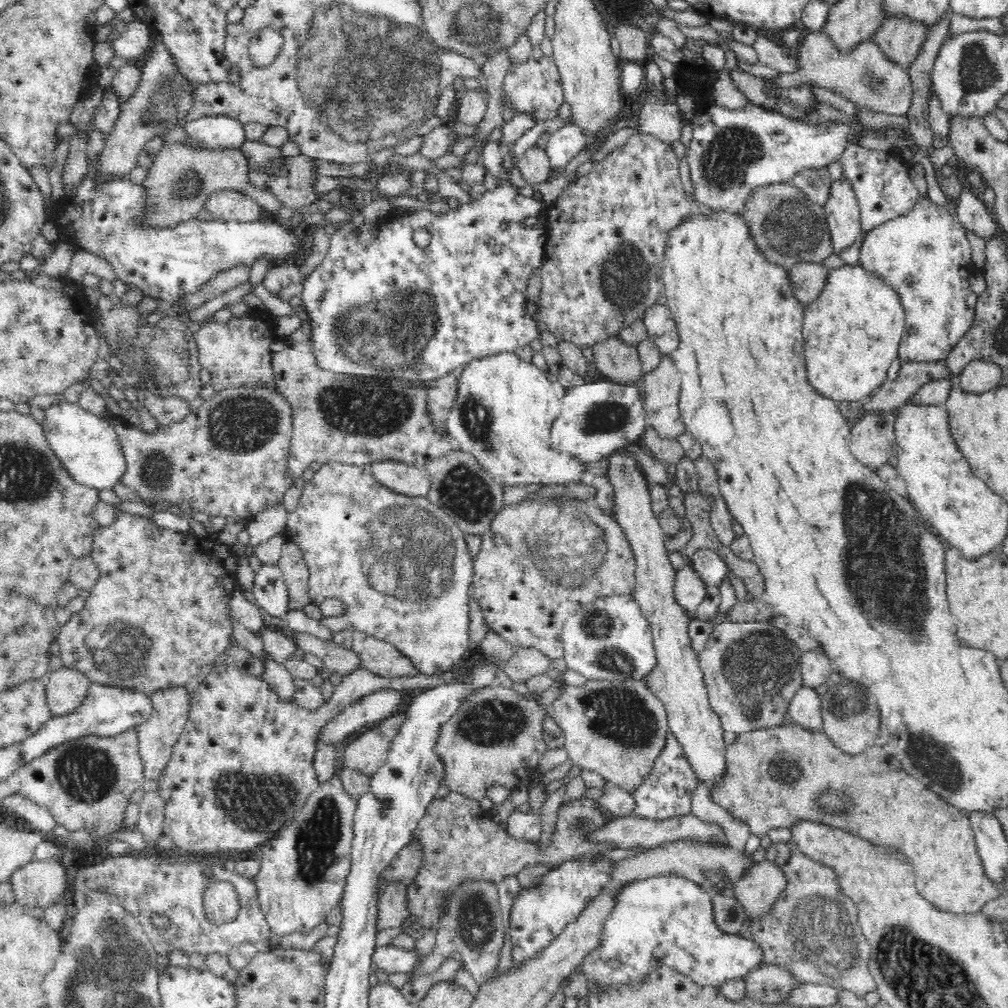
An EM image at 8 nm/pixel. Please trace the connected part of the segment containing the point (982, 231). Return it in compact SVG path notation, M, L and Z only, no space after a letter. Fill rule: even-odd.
M962 186L958 194L956 218L964 225L964 228L974 229L980 235L988 235L988 238L1000 235L990 210L966 186Z

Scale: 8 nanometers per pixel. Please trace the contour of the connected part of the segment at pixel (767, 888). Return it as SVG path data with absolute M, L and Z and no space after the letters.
M763 861L732 887L731 894L744 909L745 920L754 923L769 913L784 886L784 875L772 863Z

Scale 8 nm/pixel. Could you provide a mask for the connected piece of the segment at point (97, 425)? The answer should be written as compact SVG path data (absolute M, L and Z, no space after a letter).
M61 402L46 410L43 428L52 449L76 481L93 489L113 489L127 470L127 461L113 419L85 410L76 402Z

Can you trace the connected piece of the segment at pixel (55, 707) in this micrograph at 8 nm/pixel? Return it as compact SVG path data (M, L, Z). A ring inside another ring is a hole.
M63 667L45 678L45 701L52 717L70 714L80 706L90 680L79 671Z

